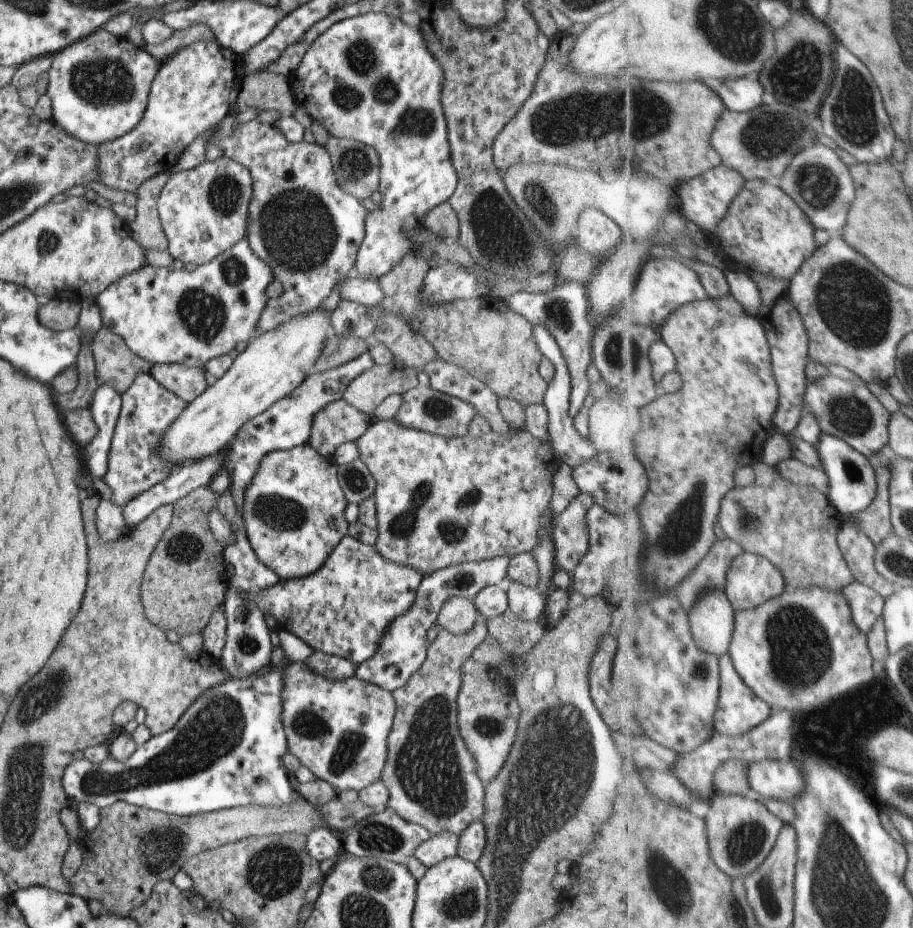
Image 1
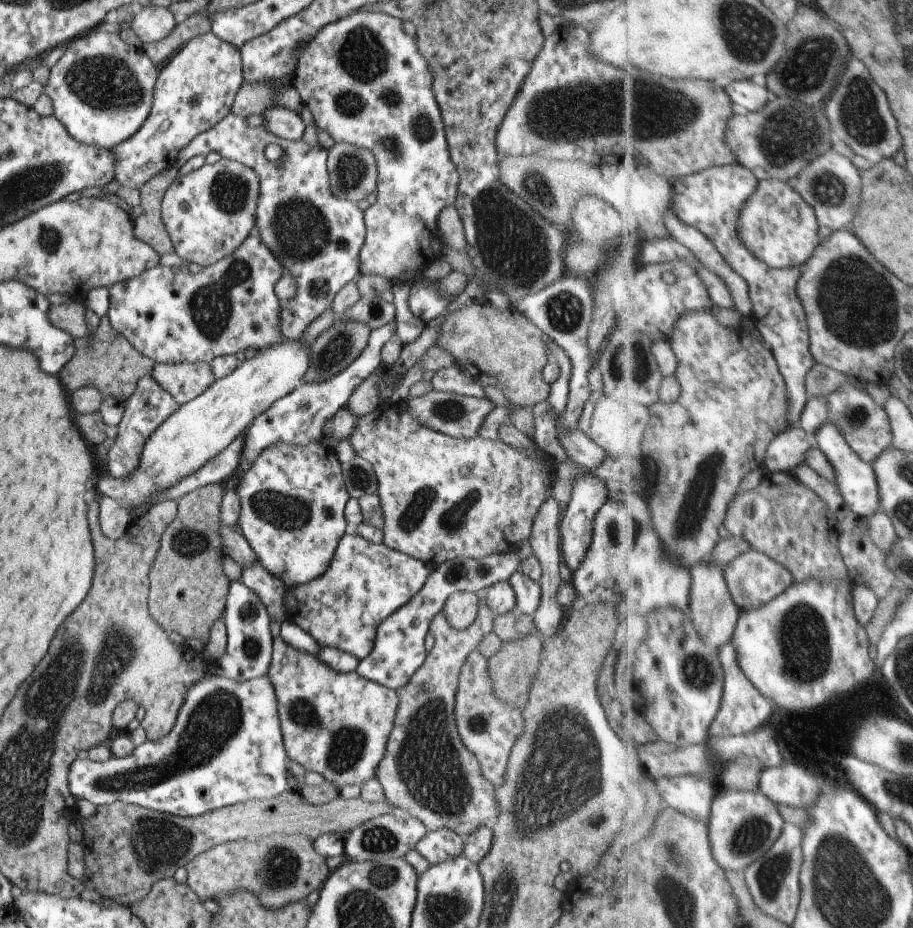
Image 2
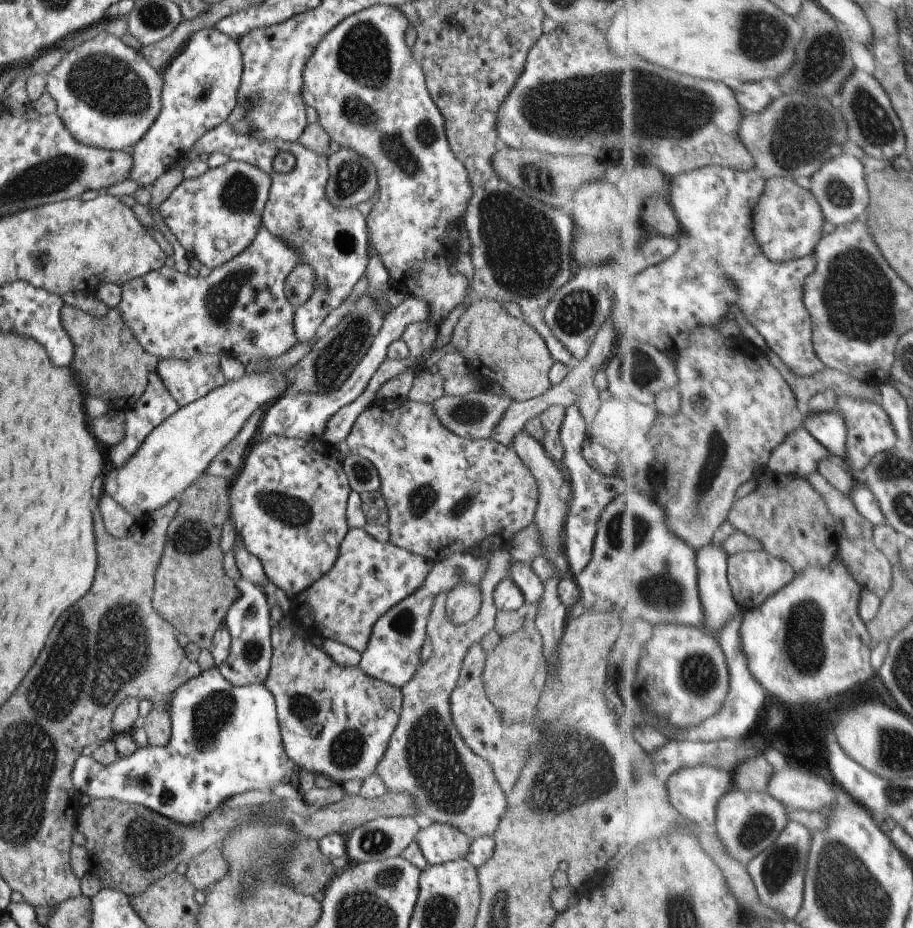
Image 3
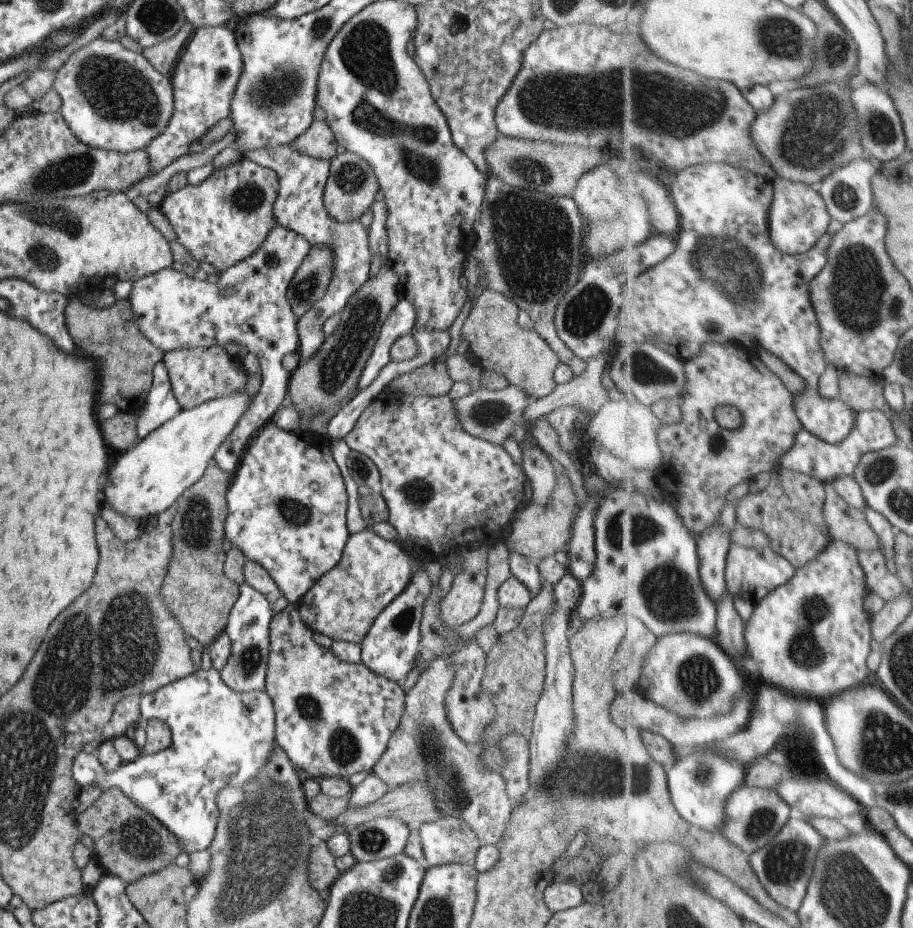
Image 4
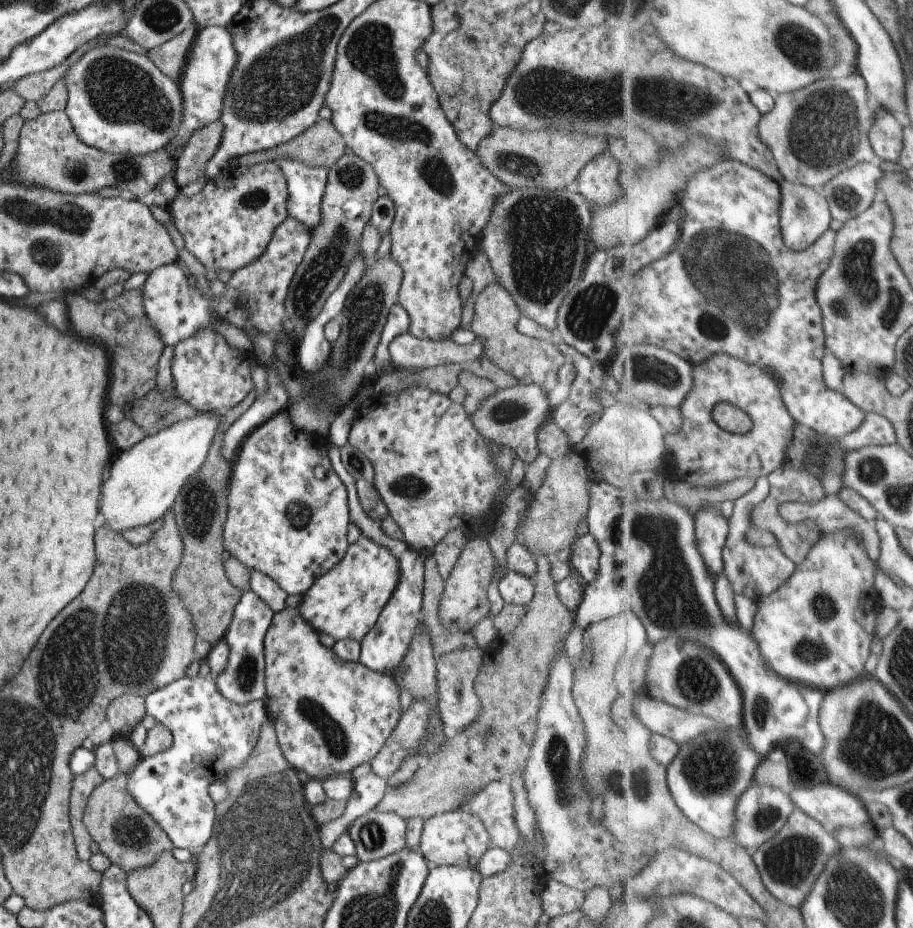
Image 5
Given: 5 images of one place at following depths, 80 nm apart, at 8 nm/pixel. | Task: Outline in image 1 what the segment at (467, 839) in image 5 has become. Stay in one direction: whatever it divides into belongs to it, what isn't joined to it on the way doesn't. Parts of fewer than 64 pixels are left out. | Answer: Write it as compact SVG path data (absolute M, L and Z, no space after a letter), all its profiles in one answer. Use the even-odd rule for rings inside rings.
M445 831L431 835L431 838L421 842L415 848L413 856L425 868L430 868L445 858L456 856L455 850L457 850L457 835Z

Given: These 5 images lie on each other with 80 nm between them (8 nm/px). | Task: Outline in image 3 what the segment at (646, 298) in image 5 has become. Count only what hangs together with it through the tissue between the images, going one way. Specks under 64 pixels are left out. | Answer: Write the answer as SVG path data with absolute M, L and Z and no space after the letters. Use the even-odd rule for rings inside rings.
M709 165L700 169L681 173L666 183L665 187L667 189L668 197L671 204L674 206L679 222L683 228L680 236L678 237L680 245L678 251L675 252L671 258L665 259L663 262L660 262L655 266L646 268L638 275L631 277L616 277L615 282L617 284L617 288L614 293L614 302L619 307L615 308L611 314L611 323L614 327L615 339L617 336L622 336L623 339L631 339L633 336L635 339L651 343L658 348L666 350L673 356L676 356L679 351L682 351L690 345L690 336L692 332L696 329L699 329L700 327L722 330L726 333L732 331L731 328L729 328L729 322L726 322L725 320L727 320L728 317L734 319L733 313L731 313L728 308L731 308L731 306L736 306L746 321L749 322L750 325L755 328L765 340L767 348L774 350L776 354L782 358L782 361L786 364L786 366L791 367L799 376L815 376L823 372L828 367L823 362L823 359L819 358L819 355L816 353L814 347L814 319L812 318L812 314L806 307L806 302L804 301L804 286L807 277L815 272L818 263L817 257L814 253L811 253L810 255L807 255L803 258L785 262L775 262L765 254L765 251L762 249L762 246L756 239L754 214L762 194L766 191L766 182L767 180L763 178L763 176L755 169L740 171L729 167L723 167L722 165ZM837 409L833 411L823 411L816 415L807 417L805 415L804 424L808 431L823 446L826 446L835 457L843 460L843 464L848 464L848 454L846 442L848 439L848 426L843 413Z

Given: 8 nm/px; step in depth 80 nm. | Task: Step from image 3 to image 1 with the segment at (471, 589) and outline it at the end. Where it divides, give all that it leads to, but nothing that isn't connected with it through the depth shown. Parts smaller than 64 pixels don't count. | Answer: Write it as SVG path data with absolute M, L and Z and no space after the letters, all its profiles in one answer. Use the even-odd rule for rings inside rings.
M452 597L439 608L435 624L449 634L463 634L473 630L476 616L471 599Z

